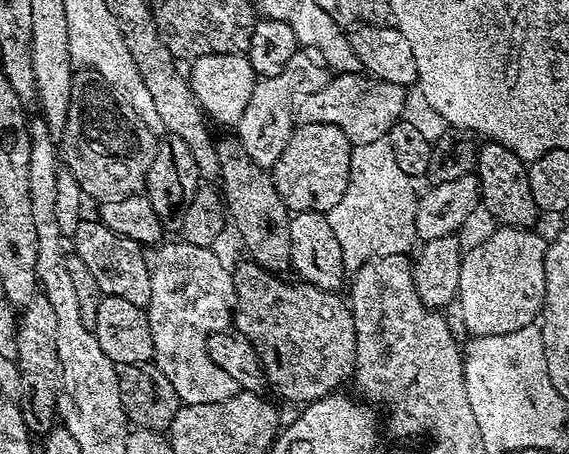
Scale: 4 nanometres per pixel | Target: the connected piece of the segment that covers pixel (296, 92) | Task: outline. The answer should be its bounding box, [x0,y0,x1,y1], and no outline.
[235,49,326,169]

